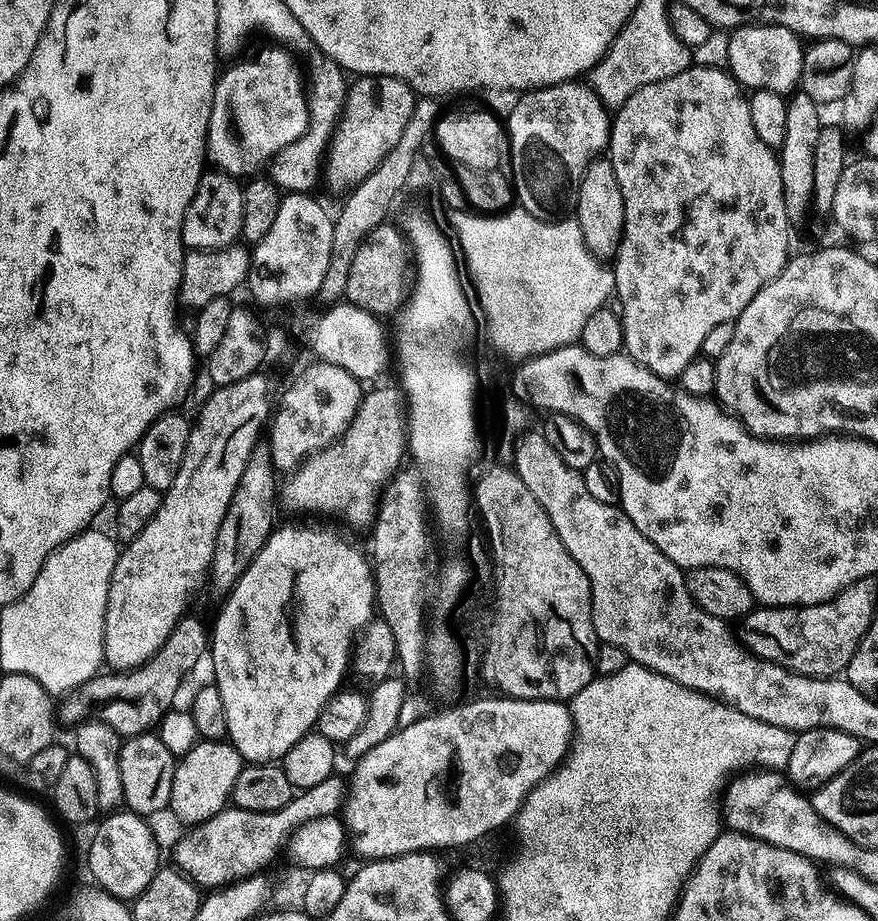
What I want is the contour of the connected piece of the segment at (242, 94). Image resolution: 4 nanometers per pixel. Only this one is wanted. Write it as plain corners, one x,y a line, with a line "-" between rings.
268,46
272,48
264,48
257,54
253,60
248,60
245,64
236,64
233,68
228,68
219,73
216,81
216,89
214,90
214,102
212,103
212,112
228,112
230,118
234,118
234,124
236,124
236,177
248,178
256,171
255,168
263,169
268,161
271,161
273,156
276,156
281,149
285,148
294,142
299,136
304,133
306,126
308,125
308,98
306,95
306,84
302,79
302,74
296,70
296,64
292,61
293,55
280,46

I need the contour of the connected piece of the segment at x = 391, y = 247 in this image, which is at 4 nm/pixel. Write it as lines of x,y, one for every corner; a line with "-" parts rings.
392,222
379,224
358,246
354,263
350,266
350,279
344,291
347,303
366,310
377,318
391,317
406,298
406,285
410,280
410,246
405,235

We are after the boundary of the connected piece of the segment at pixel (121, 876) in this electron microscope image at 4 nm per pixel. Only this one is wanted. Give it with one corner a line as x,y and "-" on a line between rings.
114,811
105,815
97,825
94,842
86,857
88,868
95,879
93,881
116,899
131,902
142,894
142,890
150,884
150,879
159,871
159,844
147,821
135,812

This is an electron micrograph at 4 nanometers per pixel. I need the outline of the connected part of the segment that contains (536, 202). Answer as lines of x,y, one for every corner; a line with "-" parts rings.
569,82
566,84
552,84
548,88
534,88
530,92
526,92
515,97
516,105
512,108
508,120
506,116
506,140
510,145
510,164
512,160
512,172
510,171
510,179
514,189
515,199
518,201
519,207
524,208
530,214
534,214
534,218
539,220
550,220
553,218
564,218
569,215
576,207
576,200
580,196
580,183
586,174
586,170
592,161
597,159
608,147
608,134
610,131
610,112
605,108
604,104
591,87
584,82

